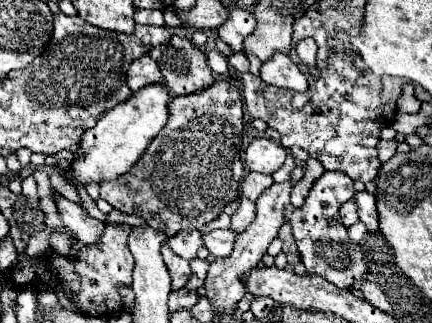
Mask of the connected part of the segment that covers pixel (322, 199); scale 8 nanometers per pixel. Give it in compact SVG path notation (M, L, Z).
M324 172L318 178L300 208L284 208L284 220L292 226L292 236L296 240L302 264L308 274L324 276L338 288L350 288L356 282L362 282L368 274L368 266L364 262L364 252L358 242L354 242L344 224L338 224L338 210L344 202L354 198L356 190L352 180L342 172Z

